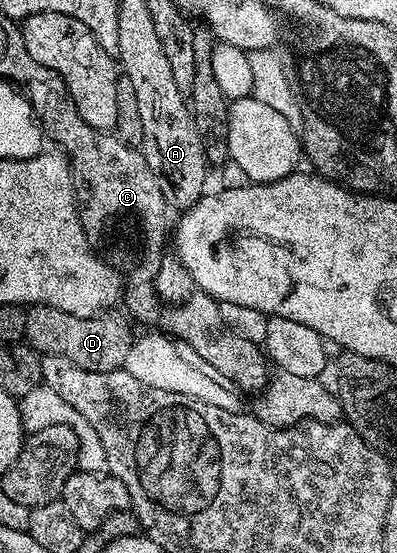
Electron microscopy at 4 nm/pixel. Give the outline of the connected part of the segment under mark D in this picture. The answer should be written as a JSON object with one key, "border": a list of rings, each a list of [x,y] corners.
{"border":[[[34,305],[26,313],[25,342],[40,356],[68,357],[80,369],[89,371],[116,371],[125,364],[132,342],[130,327],[122,319],[113,319],[113,314],[103,313],[88,317],[72,317],[64,309],[52,309]]]}

